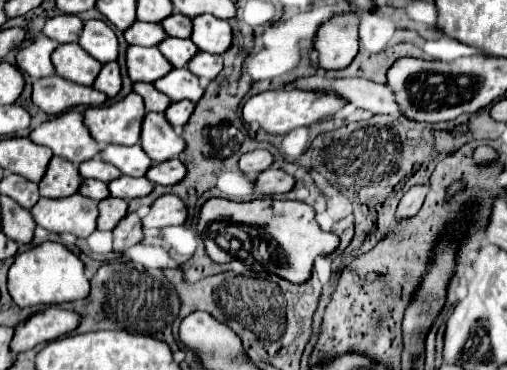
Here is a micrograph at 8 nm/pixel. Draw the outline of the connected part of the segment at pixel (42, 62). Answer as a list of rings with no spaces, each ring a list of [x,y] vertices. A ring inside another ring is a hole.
[[[37,37],[33,43],[27,47],[19,49],[17,53],[17,67],[27,73],[33,79],[41,79],[53,73],[53,63],[51,63],[51,53],[57,47],[57,43],[49,37]]]

